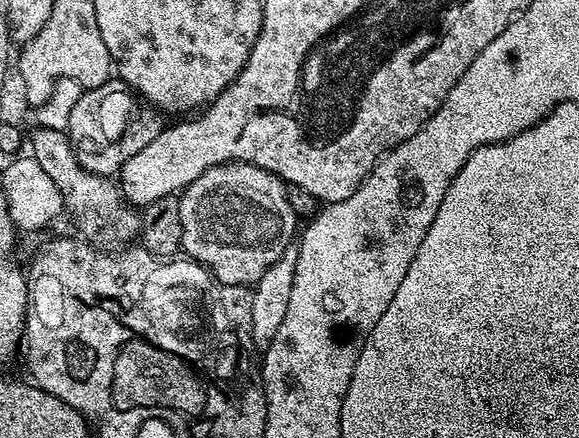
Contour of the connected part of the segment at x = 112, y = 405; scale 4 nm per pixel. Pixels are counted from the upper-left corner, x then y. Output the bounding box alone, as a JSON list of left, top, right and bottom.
[25,237,147,421]

